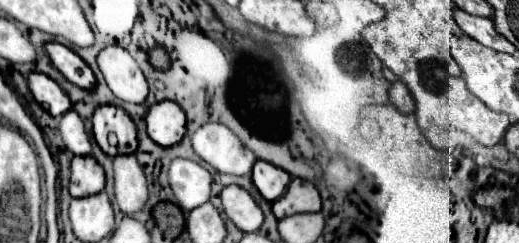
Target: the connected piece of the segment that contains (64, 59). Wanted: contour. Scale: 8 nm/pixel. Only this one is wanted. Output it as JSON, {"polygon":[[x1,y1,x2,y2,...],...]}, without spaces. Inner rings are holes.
{"polygon":[[48,42,46,52,52,60,52,64,76,86,84,88,84,90,92,90,96,88,96,76,94,72,88,68,88,64,70,48,66,48,64,44,58,42]]}

